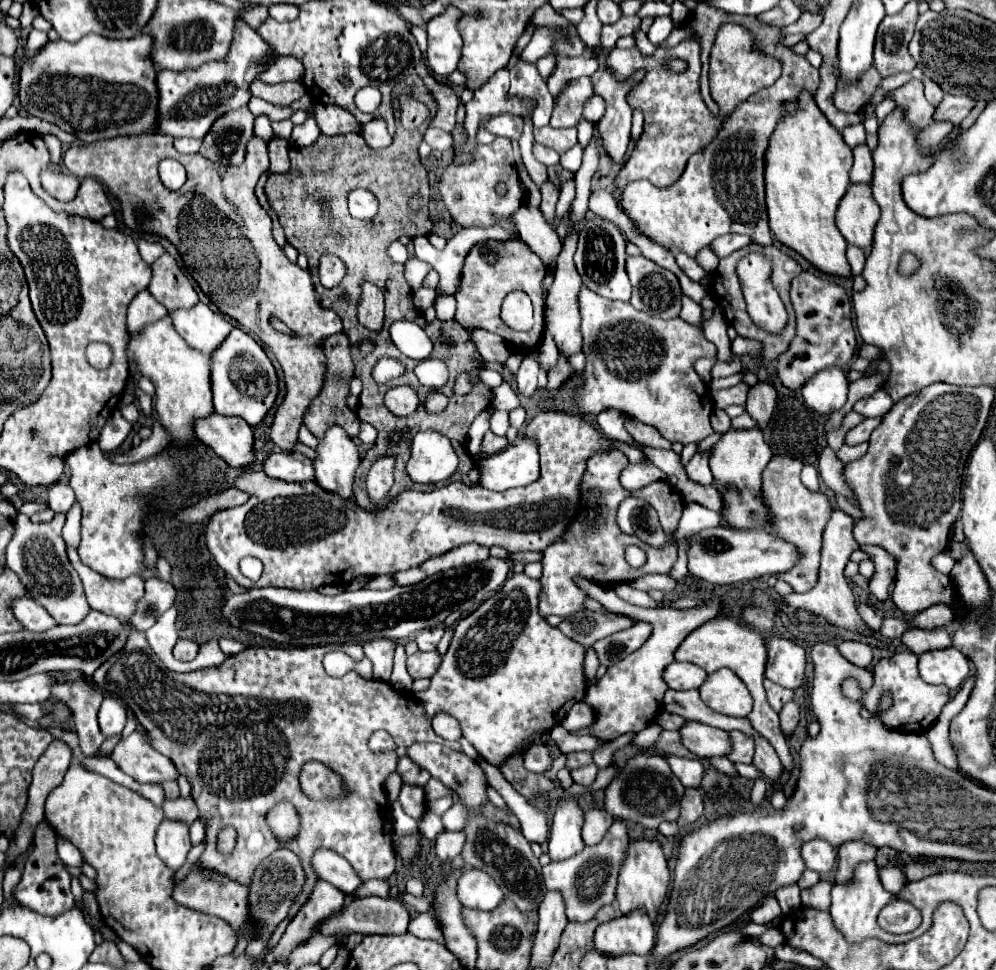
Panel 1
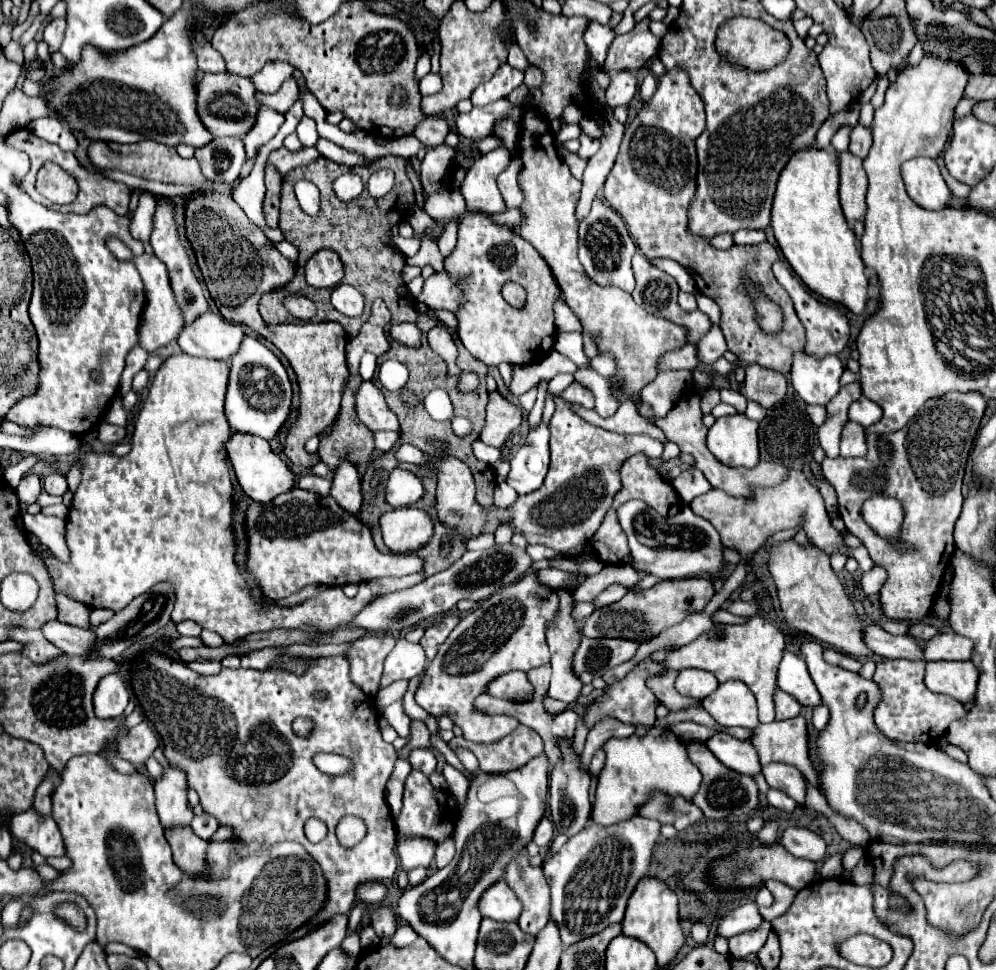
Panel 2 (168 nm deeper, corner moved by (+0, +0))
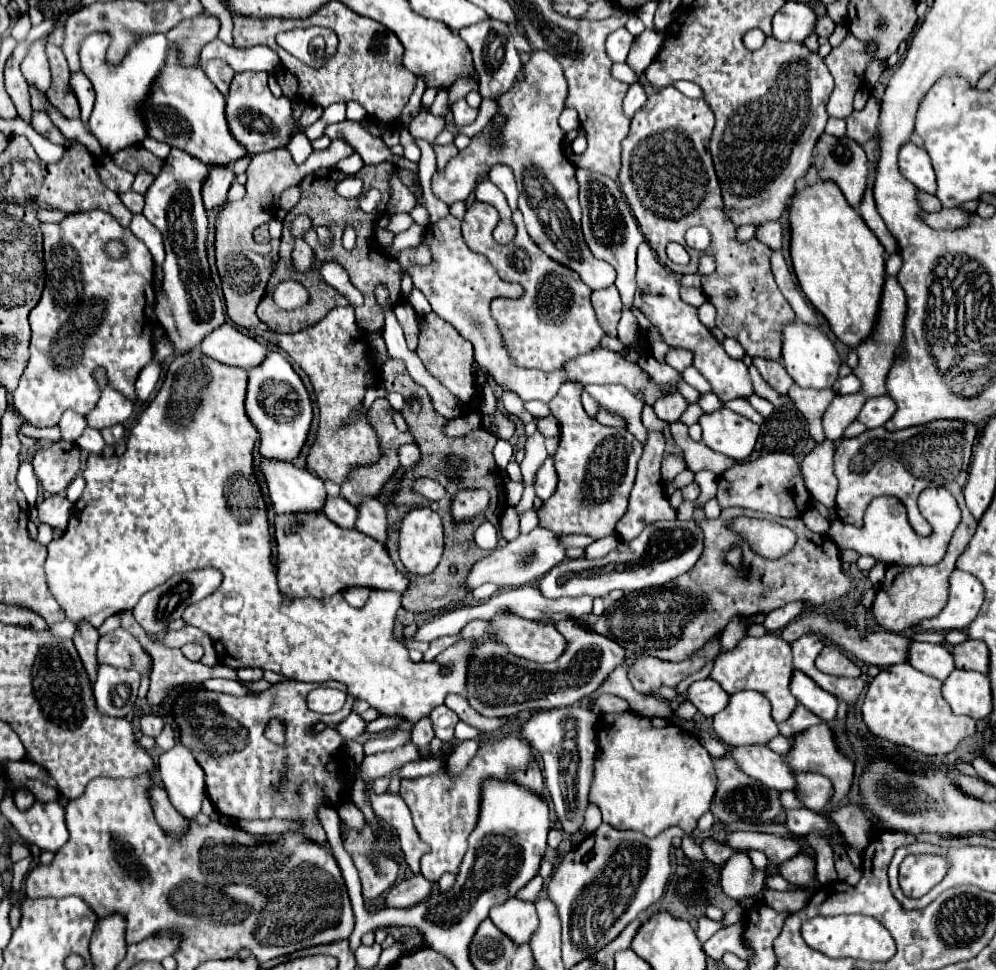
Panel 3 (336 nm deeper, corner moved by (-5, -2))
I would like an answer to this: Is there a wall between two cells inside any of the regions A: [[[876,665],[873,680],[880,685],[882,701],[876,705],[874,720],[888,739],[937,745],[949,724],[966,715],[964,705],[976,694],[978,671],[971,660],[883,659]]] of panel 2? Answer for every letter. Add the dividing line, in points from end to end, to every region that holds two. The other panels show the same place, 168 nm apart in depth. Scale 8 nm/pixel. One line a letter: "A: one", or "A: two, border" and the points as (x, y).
A: two, border (927, 661), (923, 673), (924, 684), (932, 691), (946, 693), (964, 704)

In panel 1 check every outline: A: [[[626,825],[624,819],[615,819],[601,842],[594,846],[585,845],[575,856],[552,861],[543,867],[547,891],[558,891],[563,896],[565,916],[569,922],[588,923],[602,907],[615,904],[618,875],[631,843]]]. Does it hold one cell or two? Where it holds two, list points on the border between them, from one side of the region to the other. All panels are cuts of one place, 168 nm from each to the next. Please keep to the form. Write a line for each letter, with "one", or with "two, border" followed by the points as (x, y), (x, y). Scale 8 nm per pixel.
A: one

